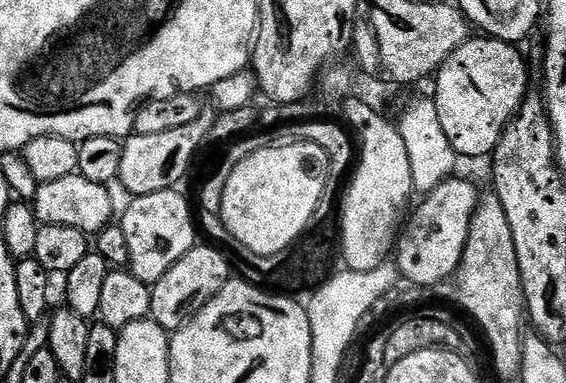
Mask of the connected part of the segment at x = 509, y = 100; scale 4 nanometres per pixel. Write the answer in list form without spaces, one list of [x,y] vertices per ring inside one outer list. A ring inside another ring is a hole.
[[[473,35],[437,70],[435,108],[439,127],[443,127],[443,135],[447,135],[458,158],[488,158],[530,92],[529,69],[517,49],[520,48],[516,44],[507,41],[488,35]]]

